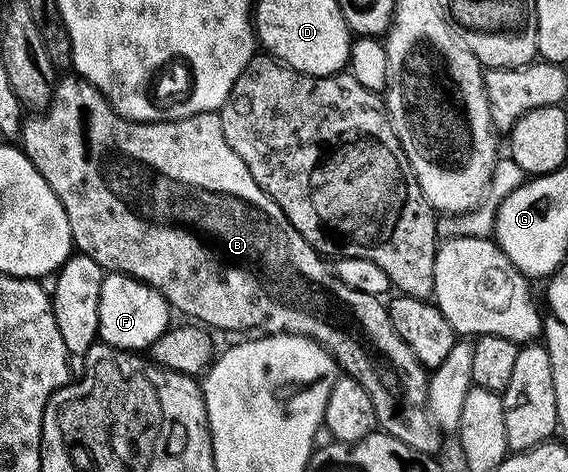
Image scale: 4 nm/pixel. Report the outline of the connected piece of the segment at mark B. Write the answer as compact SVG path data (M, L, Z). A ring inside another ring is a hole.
M64 75L52 86L52 95L48 98L47 105L42 111L36 111L25 120L24 127L20 131L19 144L24 154L34 163L34 167L50 183L54 195L62 203L66 211L66 219L70 223L70 235L73 246L79 252L85 253L94 263L98 263L104 270L110 273L125 273L158 291L168 300L169 306L180 313L185 313L185 318L207 327L209 330L216 329L260 329L265 334L273 333L297 333L303 337L311 337L317 341L323 349L327 349L335 359L337 366L347 376L358 379L362 387L370 395L374 403L374 415L376 424L383 432L389 433L394 439L406 443L410 448L419 453L429 455L435 454L440 445L441 430L428 412L428 379L429 370L406 347L406 343L394 331L394 323L390 323L387 304L381 298L374 295L366 295L366 291L354 291L354 287L346 287L342 279L338 279L335 268L315 249L298 235L296 228L286 219L286 215L254 183L254 175L250 175L250 167L234 155L234 147L226 143L226 135L222 135L222 123L219 112L195 113L189 117L179 117L177 121L131 121L129 117L123 117L109 101L97 91L92 84L79 75Z

